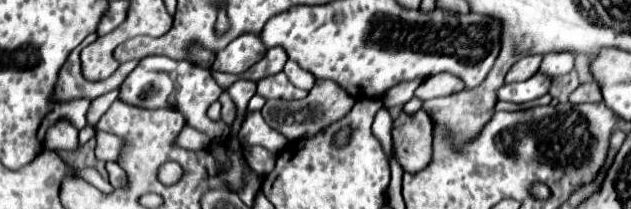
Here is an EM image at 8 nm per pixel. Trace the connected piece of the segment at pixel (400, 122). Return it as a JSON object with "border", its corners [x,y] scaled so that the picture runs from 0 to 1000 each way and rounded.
{"border":[[[640,531],[621,589],[621,732],[643,828],[659,828],[685,751],[685,569],[675,531],[643,550]]]}

